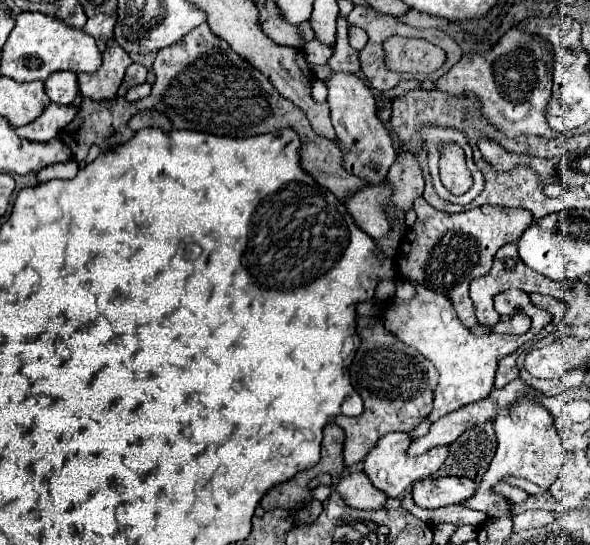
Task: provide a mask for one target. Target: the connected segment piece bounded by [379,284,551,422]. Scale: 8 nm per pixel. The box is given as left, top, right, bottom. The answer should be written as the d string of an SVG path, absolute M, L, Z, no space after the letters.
M419 284L419 292L411 302L403 302L399 298L391 298L389 302L381 302L381 320L387 332L391 332L395 338L403 340L403 344L419 350L431 364L435 364L439 372L439 382L433 392L433 410L427 414L425 420L439 420L447 412L453 412L465 404L483 400L493 390L495 370L497 362L515 352L519 346L523 346L527 340L539 334L539 330L551 320L549 312L537 308L531 304L527 292L523 290L507 290L495 298L495 310L499 314L517 314L525 312L531 318L531 328L523 336L507 336L507 334L487 334L487 336L473 336L455 316L455 310L447 296L433 292L429 288L423 288Z

